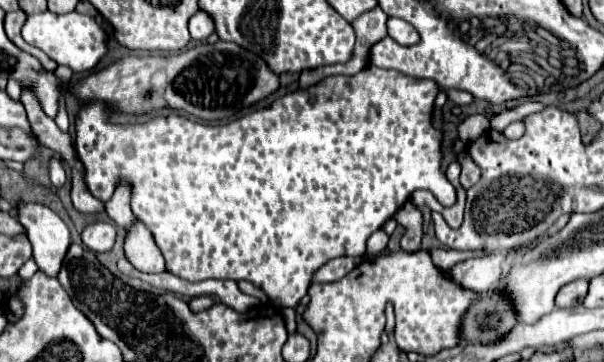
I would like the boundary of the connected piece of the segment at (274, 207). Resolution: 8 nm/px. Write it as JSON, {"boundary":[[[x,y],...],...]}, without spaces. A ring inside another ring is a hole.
{"boundary":[[[368,65],[358,75],[344,77],[334,75],[326,77],[322,83],[298,89],[294,93],[288,93],[280,99],[276,99],[270,107],[252,111],[250,115],[244,115],[236,121],[230,121],[226,125],[204,125],[204,123],[192,123],[186,117],[170,115],[170,117],[156,117],[142,125],[112,125],[108,123],[108,111],[104,109],[104,103],[86,103],[80,107],[76,117],[76,151],[78,159],[84,165],[84,183],[88,191],[100,199],[108,201],[114,193],[114,185],[118,179],[126,179],[132,183],[132,211],[134,215],[146,223],[146,227],[152,231],[156,245],[160,247],[166,269],[182,277],[186,281],[204,281],[204,279],[232,279],[232,281],[250,281],[256,283],[274,303],[276,307],[296,307],[298,301],[306,295],[312,275],[326,265],[334,257],[362,257],[366,251],[366,239],[380,229],[408,199],[416,189],[428,189],[436,195],[436,199],[442,205],[454,205],[456,203],[456,191],[448,183],[446,175],[440,171],[440,137],[442,133],[432,127],[432,109],[436,99],[438,87],[430,79],[410,79],[398,71],[380,69],[374,65]]]}

